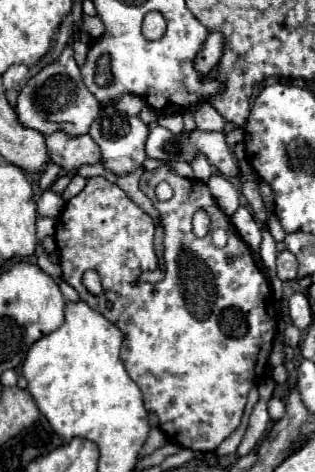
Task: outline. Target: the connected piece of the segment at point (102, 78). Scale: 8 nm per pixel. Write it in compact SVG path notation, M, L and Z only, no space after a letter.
M100 55L100 59L96 61L96 85L100 87L112 85L112 65L108 55Z

